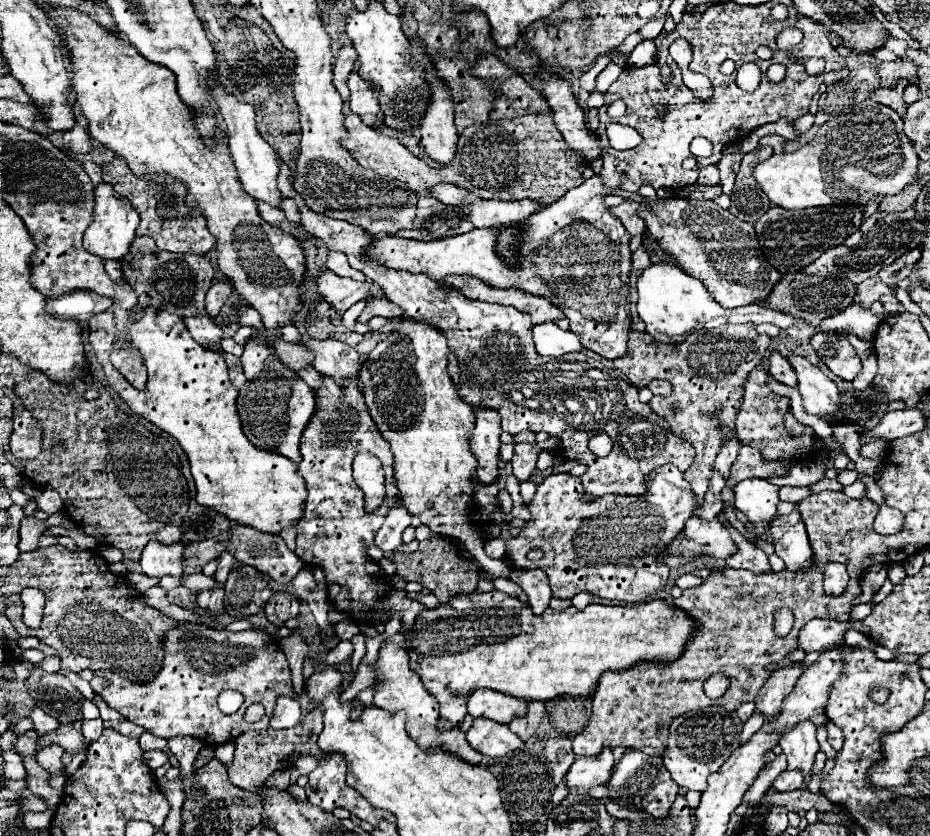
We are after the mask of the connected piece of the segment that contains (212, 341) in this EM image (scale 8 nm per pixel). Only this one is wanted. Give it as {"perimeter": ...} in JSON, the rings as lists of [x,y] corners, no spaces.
{"perimeter":[[[193,316],[193,318],[187,318],[185,320],[185,326],[191,332],[191,336],[193,336],[195,342],[199,342],[205,348],[211,348],[211,350],[223,354],[223,348],[221,348],[223,330],[209,316]]]}

